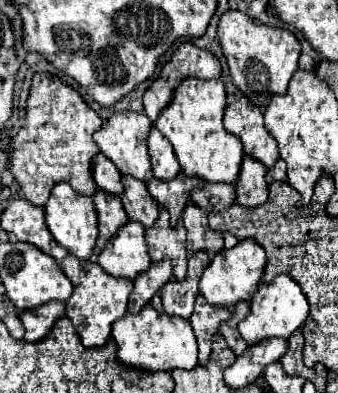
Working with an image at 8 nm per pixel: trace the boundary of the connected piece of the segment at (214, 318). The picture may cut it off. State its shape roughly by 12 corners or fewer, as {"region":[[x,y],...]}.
{"region":[[197,297],[191,323],[199,343],[199,365],[209,361],[213,335],[231,319]]}

